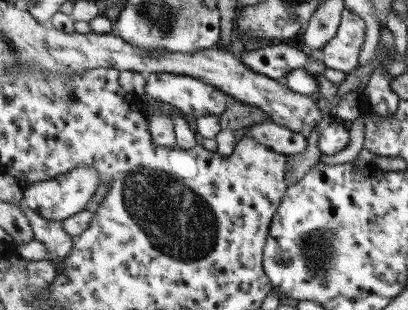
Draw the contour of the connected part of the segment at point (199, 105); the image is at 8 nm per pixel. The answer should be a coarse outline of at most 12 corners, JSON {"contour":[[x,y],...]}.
{"contour":[[148,74],[145,91],[187,115],[220,116],[237,98],[191,74]]}

